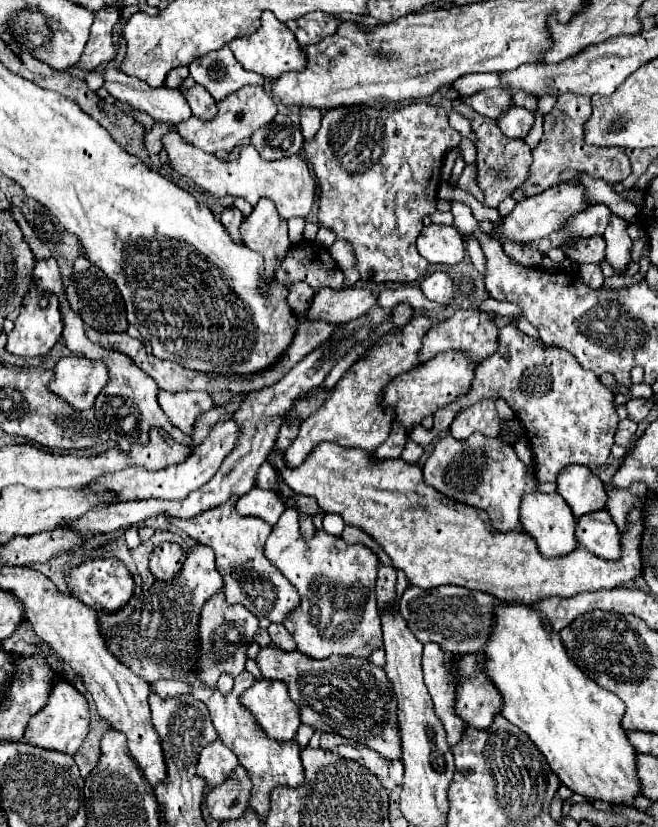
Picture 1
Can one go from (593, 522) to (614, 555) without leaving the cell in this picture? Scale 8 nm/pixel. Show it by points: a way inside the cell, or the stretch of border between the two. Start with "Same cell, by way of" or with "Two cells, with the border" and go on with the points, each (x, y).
Same cell, by way of (610, 534)

